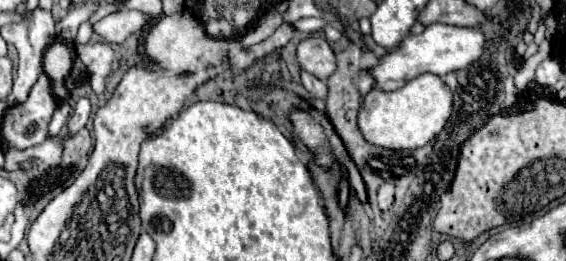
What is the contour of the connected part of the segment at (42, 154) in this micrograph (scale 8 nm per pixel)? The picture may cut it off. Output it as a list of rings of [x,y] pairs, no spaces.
[[[49,138],[35,146],[35,158],[39,158],[47,168],[57,168],[61,164],[61,154],[63,154],[63,144],[49,144]]]

